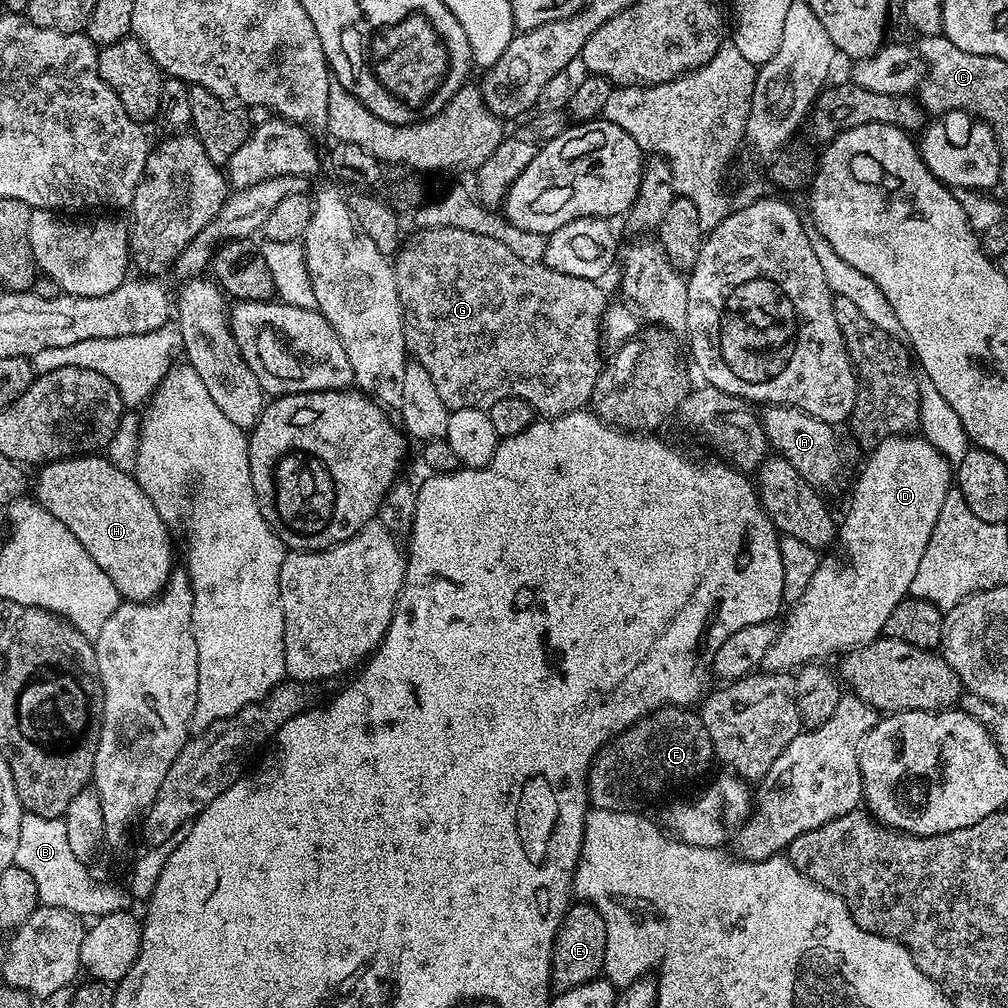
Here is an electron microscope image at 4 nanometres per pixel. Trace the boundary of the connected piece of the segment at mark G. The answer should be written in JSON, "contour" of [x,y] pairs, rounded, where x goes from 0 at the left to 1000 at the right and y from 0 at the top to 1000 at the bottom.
{"contour":[[[418,226],[412,231],[409,239],[402,241],[392,251],[391,269],[395,300],[399,308],[401,320],[401,343],[406,354],[417,361],[427,371],[431,379],[431,387],[435,387],[435,395],[445,405],[478,405],[483,407],[490,399],[498,395],[513,393],[528,404],[529,410],[536,415],[560,413],[563,409],[574,409],[587,396],[589,379],[595,374],[597,353],[595,357],[595,341],[597,342],[597,322],[601,297],[596,283],[590,278],[569,276],[569,272],[558,272],[539,260],[514,256],[498,240],[490,236],[482,236],[482,232],[470,232],[466,228],[453,226]]]}

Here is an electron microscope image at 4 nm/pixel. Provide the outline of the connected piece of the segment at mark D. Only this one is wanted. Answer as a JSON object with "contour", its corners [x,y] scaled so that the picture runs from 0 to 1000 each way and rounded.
{"contour":[[[909,431],[880,433],[868,444],[860,449],[861,457],[849,476],[849,485],[845,488],[845,501],[841,509],[831,520],[831,540],[837,543],[841,551],[841,563],[833,556],[813,558],[807,571],[797,585],[796,591],[785,600],[786,608],[777,612],[778,620],[773,620],[760,653],[756,653],[754,663],[760,667],[781,667],[793,664],[795,659],[821,653],[824,647],[836,648],[838,645],[852,643],[865,635],[874,634],[879,613],[904,588],[907,568],[915,559],[915,549],[919,547],[919,538],[927,530],[931,510],[935,510],[935,498],[946,482],[946,464],[940,455],[923,438]]]}

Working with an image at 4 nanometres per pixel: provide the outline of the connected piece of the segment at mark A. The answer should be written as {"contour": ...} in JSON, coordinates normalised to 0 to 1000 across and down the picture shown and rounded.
{"contour":[[[782,401],[761,402],[756,409],[756,420],[763,441],[777,456],[784,458],[792,470],[796,470],[801,480],[811,486],[818,486],[828,478],[833,468],[833,440],[825,430],[828,429],[826,422]]]}

